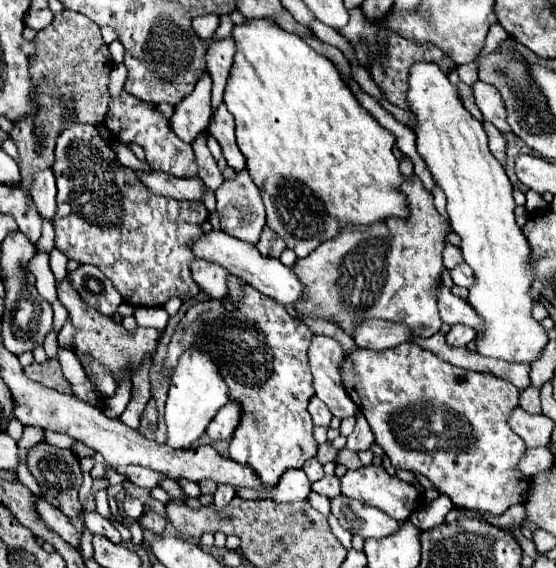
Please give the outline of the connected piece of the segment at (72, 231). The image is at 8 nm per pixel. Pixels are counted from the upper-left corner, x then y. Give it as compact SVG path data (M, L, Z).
M73 103L65 105L64 130L56 140L56 162L52 166L58 184L58 208L56 208L56 248L70 260L78 264L92 264L112 280L114 288L120 292L126 304L138 306L164 306L170 298L178 296L182 300L198 294L198 286L190 276L190 262L194 254L190 252L190 242L202 236L200 224L208 218L208 210L202 202L180 202L164 196L154 196L146 190L136 174L116 160L114 150L104 144L94 126L76 120Z

